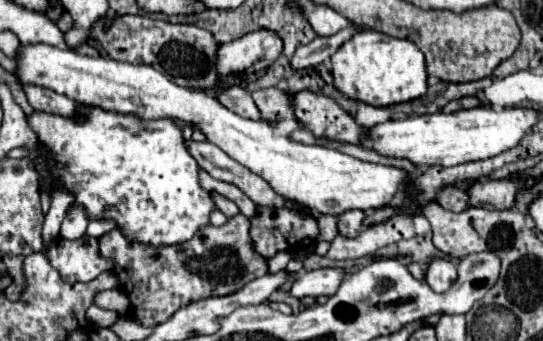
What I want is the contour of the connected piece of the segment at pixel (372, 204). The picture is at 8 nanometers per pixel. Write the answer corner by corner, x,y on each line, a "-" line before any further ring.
32,43
32,45
20,45
16,51
16,79
20,79
20,83
24,85
38,85
38,87
46,87
52,89
60,95
66,95
70,99
76,99
82,105
88,107
100,107
104,111
114,111
114,113
122,113
122,115
136,115
138,119
172,119
172,121
184,121
194,125
196,129
200,129
206,139
214,145
218,145
226,155
230,155
232,159
236,159
238,163
242,163
244,167
248,167
252,173
260,175
278,195
286,197
286,199
294,199
306,207
310,207
312,211
318,213
344,213
350,209
360,209
360,211
368,211
368,209
378,209
384,207
388,203
392,203
398,187
410,177
406,169
400,167
388,167
388,165
378,165
378,163
366,163
360,161
356,157
344,155
340,151
328,149
328,147
320,147
320,145
304,145
298,141
292,141
290,137
282,137
276,135
274,129
266,123
266,121
252,121
252,119
244,119
232,111
228,111
224,105
218,103
218,99
214,97
214,93
210,91
200,91
200,89
188,89
188,87
180,87
176,83
172,83
168,77
164,77
162,73
158,73
152,65
132,65
132,63
122,63
122,61
114,61
110,57
88,57
82,53
76,53
72,49
58,49
46,43

